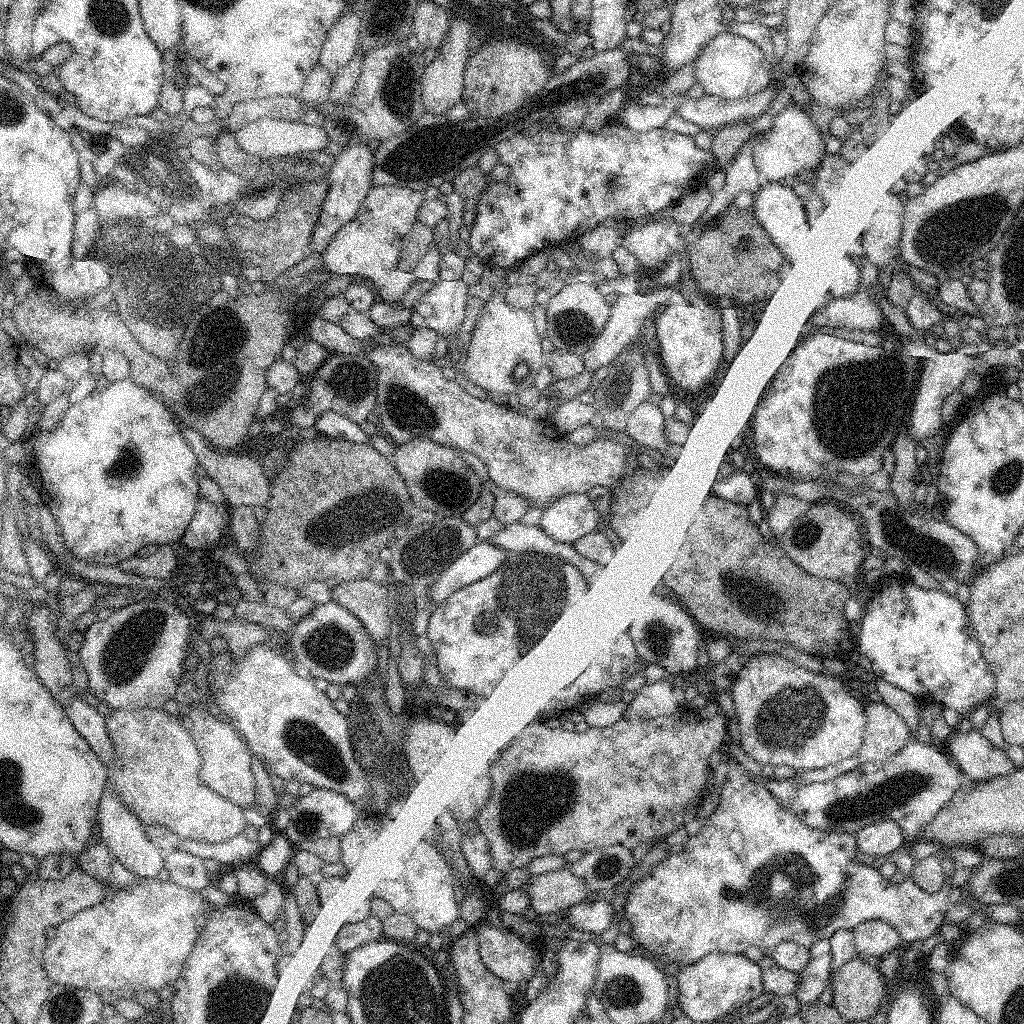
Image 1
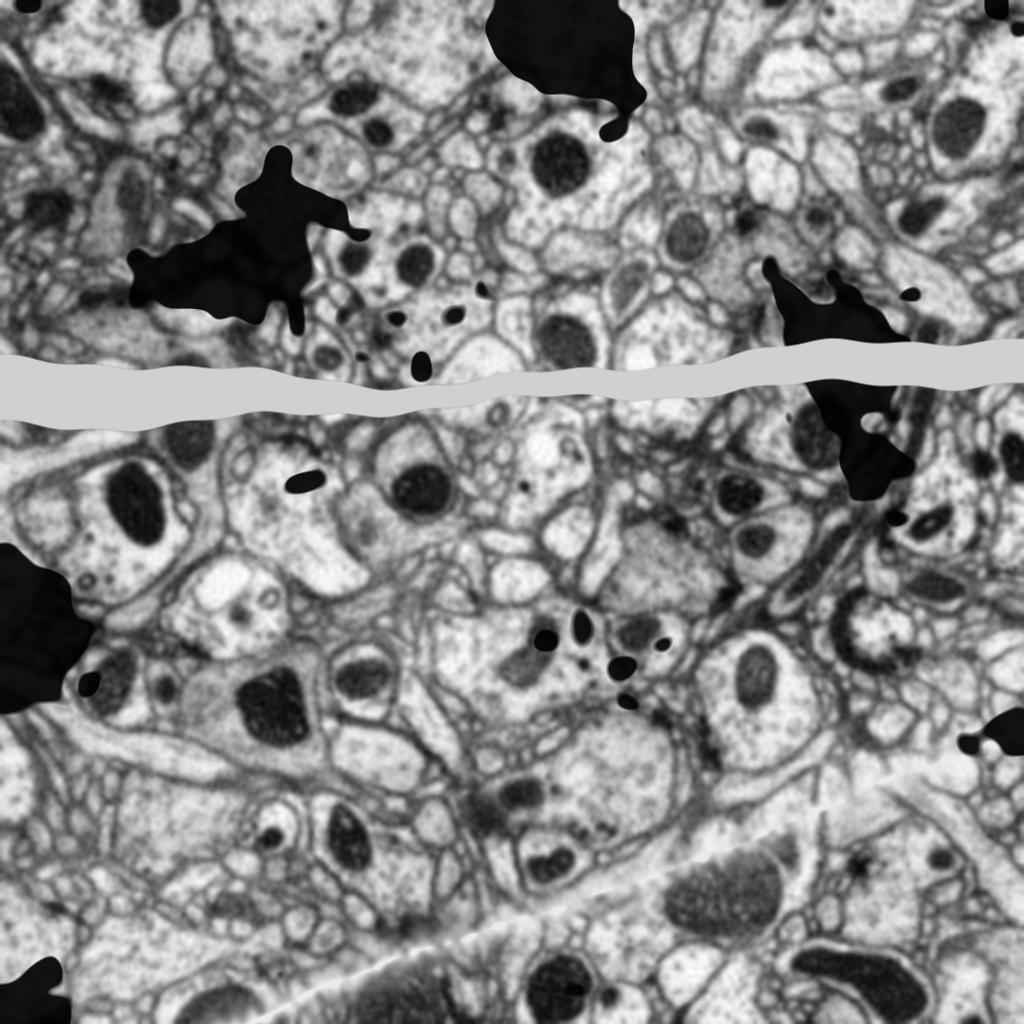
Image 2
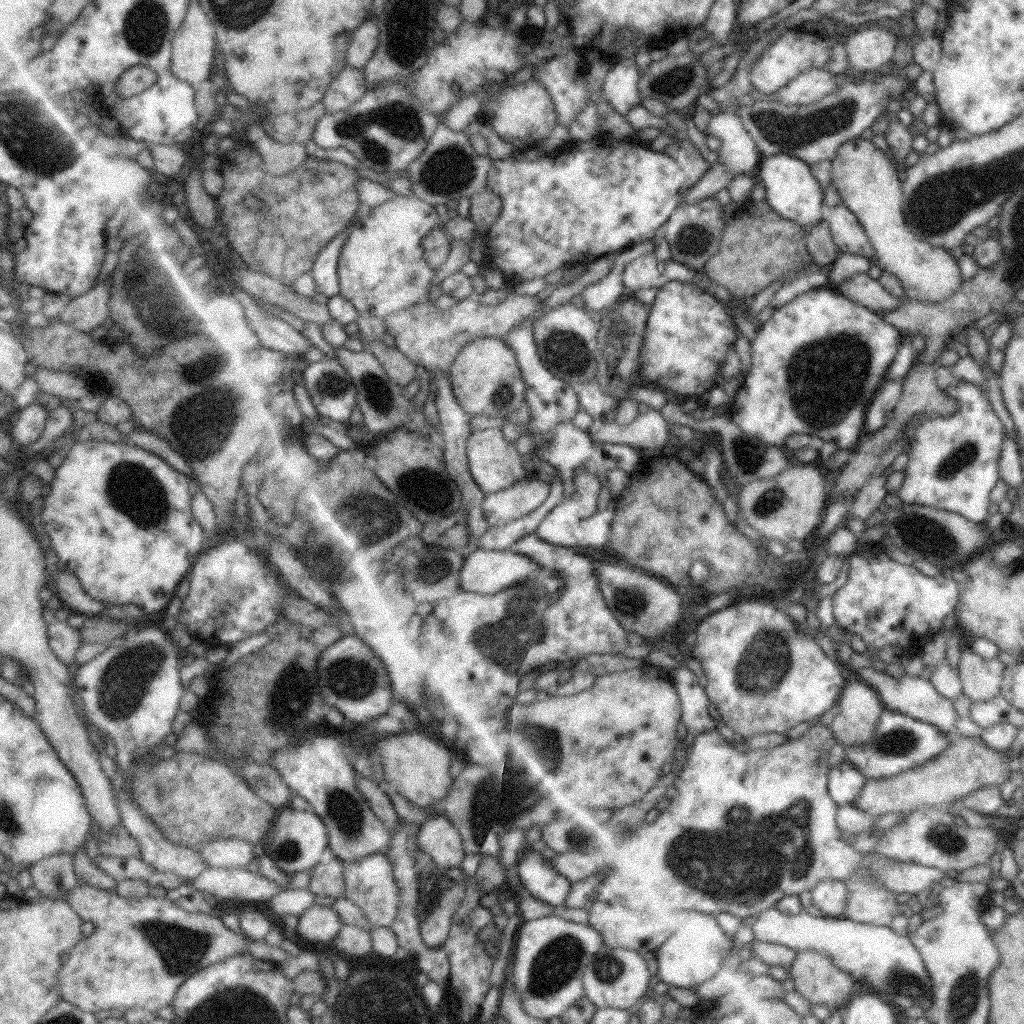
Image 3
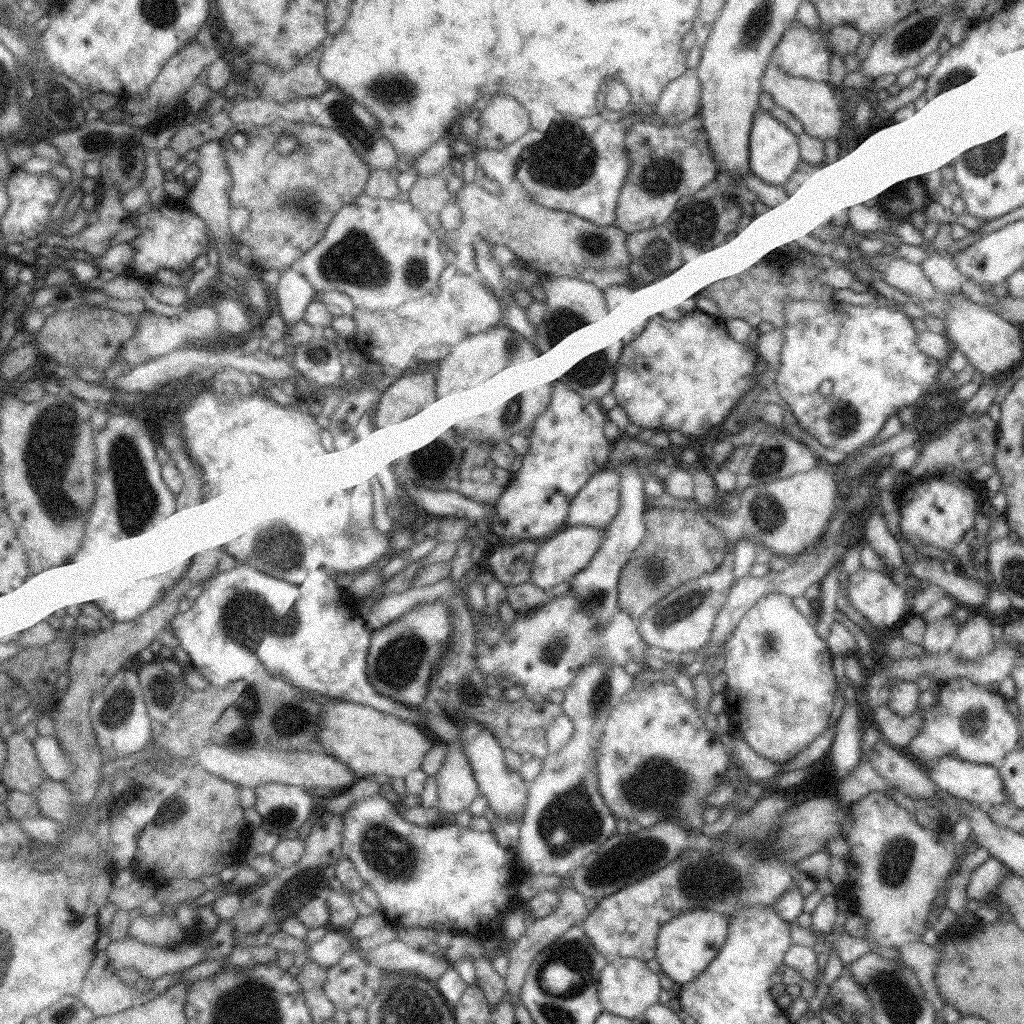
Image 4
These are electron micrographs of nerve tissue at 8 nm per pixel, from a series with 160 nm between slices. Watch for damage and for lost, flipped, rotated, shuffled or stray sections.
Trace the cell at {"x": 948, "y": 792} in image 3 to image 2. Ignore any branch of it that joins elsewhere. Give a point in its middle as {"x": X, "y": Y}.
{"x": 871, "y": 813}

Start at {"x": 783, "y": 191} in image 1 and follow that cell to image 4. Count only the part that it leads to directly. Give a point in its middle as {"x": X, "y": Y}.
{"x": 775, "y": 157}

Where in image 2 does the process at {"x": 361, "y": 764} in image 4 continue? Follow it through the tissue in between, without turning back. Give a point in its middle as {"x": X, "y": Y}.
{"x": 376, "y": 755}

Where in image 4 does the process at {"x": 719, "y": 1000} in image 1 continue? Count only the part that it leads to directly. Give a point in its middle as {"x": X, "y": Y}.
{"x": 688, "y": 944}

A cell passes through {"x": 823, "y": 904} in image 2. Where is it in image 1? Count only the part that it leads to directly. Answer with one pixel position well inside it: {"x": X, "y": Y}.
{"x": 875, "y": 939}

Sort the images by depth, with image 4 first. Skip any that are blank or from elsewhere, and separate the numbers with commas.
4, 2, 3, 1

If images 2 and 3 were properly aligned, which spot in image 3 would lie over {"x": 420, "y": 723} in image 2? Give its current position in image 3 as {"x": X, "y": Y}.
{"x": 430, "y": 723}

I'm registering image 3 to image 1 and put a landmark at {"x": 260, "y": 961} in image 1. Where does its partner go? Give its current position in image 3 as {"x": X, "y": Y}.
{"x": 257, "y": 987}

